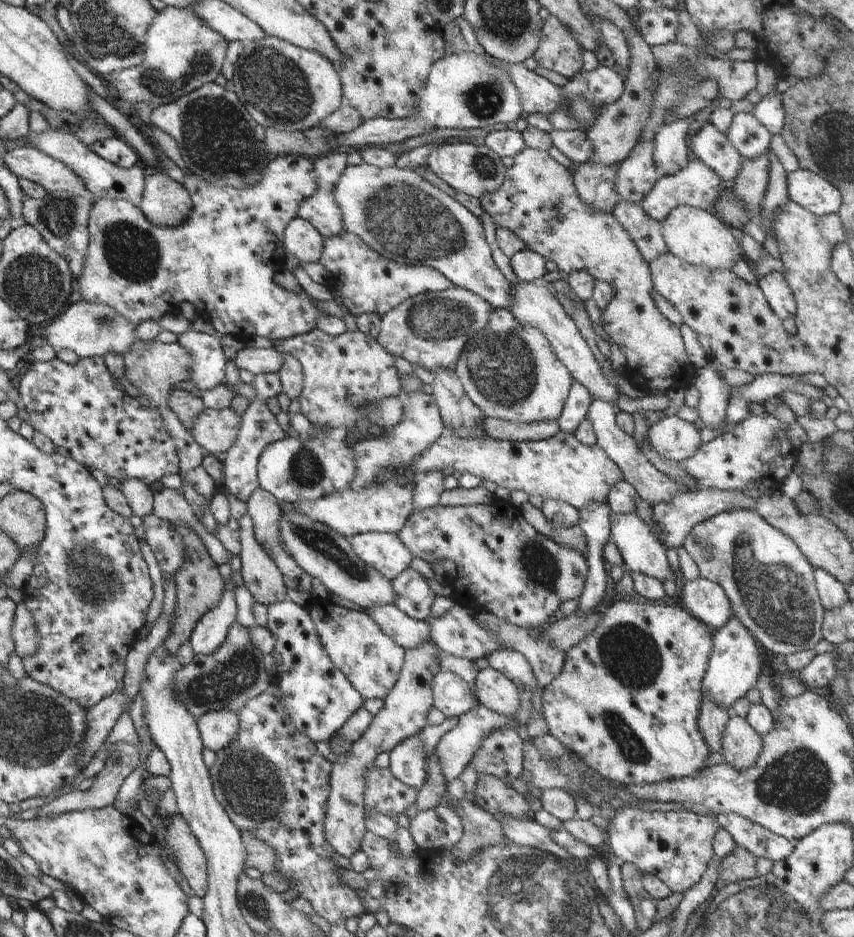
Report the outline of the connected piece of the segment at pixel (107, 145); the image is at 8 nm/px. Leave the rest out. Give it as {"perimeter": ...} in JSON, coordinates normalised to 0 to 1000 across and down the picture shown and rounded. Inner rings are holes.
{"perimeter":[[[141,145],[112,150],[105,156],[112,165],[143,179],[152,179],[165,174],[160,162]]]}

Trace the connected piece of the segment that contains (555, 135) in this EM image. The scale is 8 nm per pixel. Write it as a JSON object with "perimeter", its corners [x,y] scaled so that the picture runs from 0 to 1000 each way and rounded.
{"perimeter":[[[648,137],[643,144],[648,156],[672,175],[689,173],[694,168],[694,156],[681,138],[659,140]]]}

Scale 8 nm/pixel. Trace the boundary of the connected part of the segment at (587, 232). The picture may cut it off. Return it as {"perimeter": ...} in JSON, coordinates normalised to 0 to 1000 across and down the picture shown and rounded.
{"perimeter":[[[617,156],[602,168],[602,175],[593,180],[585,201],[577,206],[569,206],[561,213],[566,225],[574,228],[581,241],[595,243],[600,250],[612,256],[616,265],[651,280],[656,289],[684,289],[701,300],[713,301],[720,316],[704,333],[705,352],[712,365],[719,365],[726,371],[735,393],[742,399],[753,401],[759,416],[767,414],[769,417],[779,417],[796,412],[796,401],[801,401],[803,393],[808,391],[808,382],[801,371],[796,351],[770,331],[762,317],[762,309],[766,307],[760,280],[749,271],[747,264],[718,227],[699,225],[677,209],[671,188],[662,177],[651,173],[639,161]]]}

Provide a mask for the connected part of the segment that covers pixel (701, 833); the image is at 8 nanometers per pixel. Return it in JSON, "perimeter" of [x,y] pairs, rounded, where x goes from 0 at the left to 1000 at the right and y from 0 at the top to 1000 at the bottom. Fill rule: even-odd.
{"perimeter":[[[725,862],[717,875],[710,875],[711,887],[713,890],[714,909],[719,915],[728,917],[745,923],[753,933],[762,933],[779,941],[788,953],[802,953],[815,943],[827,931],[831,918],[836,914],[834,898],[837,890],[844,883],[836,869],[819,870],[813,867],[803,866],[802,862],[794,867],[782,866],[759,867],[745,862]]]}

